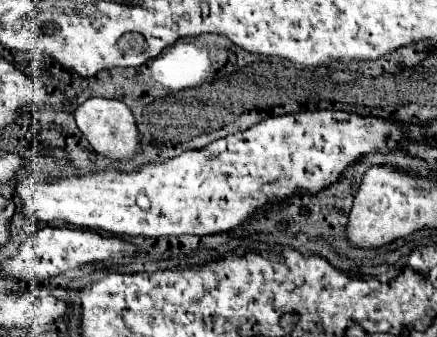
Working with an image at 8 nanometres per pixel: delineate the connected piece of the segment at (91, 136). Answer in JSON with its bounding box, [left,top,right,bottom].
[76,99,140,159]

